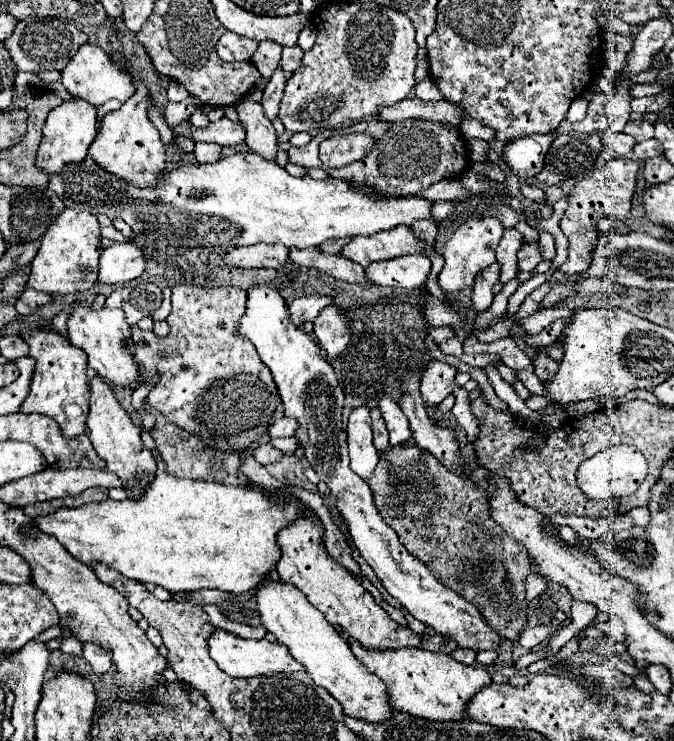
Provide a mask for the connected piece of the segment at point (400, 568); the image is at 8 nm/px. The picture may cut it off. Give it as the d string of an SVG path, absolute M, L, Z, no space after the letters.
M252 286L248 290L248 308L240 318L238 332L242 338L256 346L260 360L270 368L284 404L284 414L300 422L296 438L304 446L306 460L316 470L318 478L332 490L336 508L346 520L360 556L372 566L384 590L396 598L416 620L424 622L438 634L454 638L458 646L474 650L496 650L504 638L486 624L484 616L472 602L446 588L400 544L396 532L378 514L368 484L350 470L346 432L342 428L344 392L334 374L334 368L322 358L320 346L310 338L310 334L306 334L290 320L288 302L274 288Z

